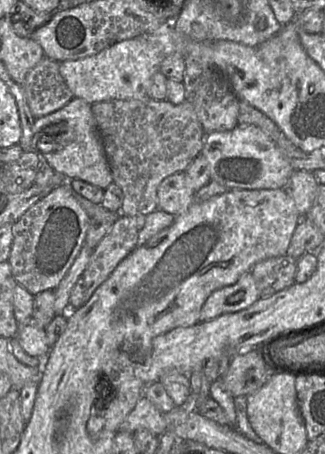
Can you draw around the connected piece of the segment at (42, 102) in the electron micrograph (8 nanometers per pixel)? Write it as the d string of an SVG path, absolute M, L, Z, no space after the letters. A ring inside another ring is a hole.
M44 56L20 84L35 119L61 109L73 98L60 74L59 63Z

